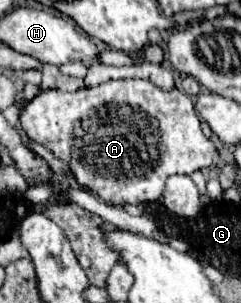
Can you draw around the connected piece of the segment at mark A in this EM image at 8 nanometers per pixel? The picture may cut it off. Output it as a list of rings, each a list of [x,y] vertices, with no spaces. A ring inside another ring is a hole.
[[[111,79],[75,93],[57,89],[41,91],[23,107],[21,127],[29,133],[29,139],[35,139],[67,161],[79,185],[91,189],[111,205],[139,205],[157,201],[169,175],[191,175],[193,171],[205,169],[213,163],[215,155],[215,141],[203,135],[193,101],[179,89],[161,91],[151,81],[143,79]]]

